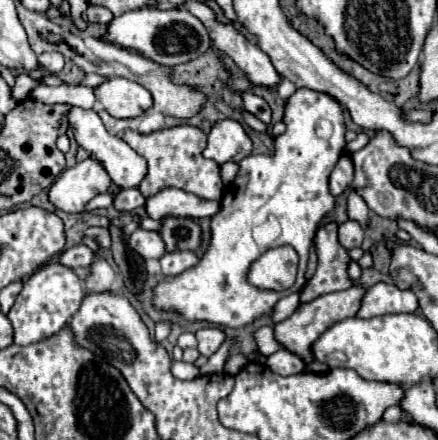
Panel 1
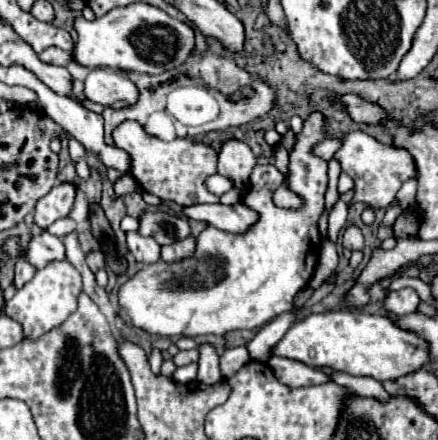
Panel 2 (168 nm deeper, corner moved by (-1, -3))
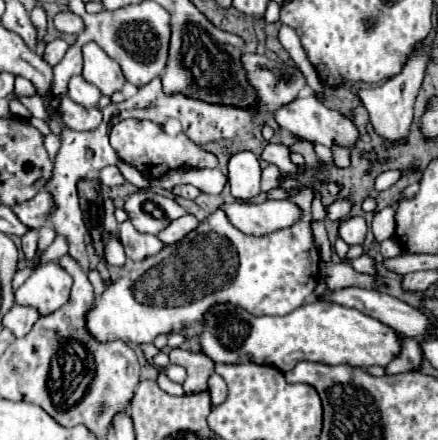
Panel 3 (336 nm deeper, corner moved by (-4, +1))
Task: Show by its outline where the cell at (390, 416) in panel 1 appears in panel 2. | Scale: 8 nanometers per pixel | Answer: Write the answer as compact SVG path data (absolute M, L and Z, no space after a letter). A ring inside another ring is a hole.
M333 374L331 376L339 386L345 386L349 392L366 396L370 398L379 398L379 400L388 400L389 394L384 390L382 384L373 378L357 378L349 374Z

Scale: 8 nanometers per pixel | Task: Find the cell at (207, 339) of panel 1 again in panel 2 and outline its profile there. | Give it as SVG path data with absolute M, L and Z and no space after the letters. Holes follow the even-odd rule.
M203 344L199 346L201 358L199 358L199 374L197 380L203 384L217 384L223 380L223 374L219 370L219 356L213 346Z

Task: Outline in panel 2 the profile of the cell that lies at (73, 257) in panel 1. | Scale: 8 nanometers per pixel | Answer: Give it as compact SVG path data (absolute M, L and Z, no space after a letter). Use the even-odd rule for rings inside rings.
M45 230L39 236L29 240L27 246L27 258L37 269L41 269L45 264L54 260L65 260L65 247L62 241ZM35 240L35 244L33 244Z

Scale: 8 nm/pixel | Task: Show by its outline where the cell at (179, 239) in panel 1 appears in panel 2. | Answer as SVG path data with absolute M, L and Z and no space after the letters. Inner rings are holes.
M143 210L139 216L139 234L153 238L157 244L171 244L173 240L181 240L189 236L189 222L177 214L169 212L151 212Z

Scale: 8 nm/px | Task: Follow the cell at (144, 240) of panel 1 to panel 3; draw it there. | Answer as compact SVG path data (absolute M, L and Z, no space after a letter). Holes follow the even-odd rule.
M128 220L120 224L120 240L130 260L146 260L162 250L162 242L156 236L140 234Z

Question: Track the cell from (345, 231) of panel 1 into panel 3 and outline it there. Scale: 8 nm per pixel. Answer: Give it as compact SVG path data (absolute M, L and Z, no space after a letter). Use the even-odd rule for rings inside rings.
M348 218L344 222L340 222L340 228L338 228L338 234L340 238L348 244L348 246L354 246L354 244L364 244L364 238L366 238L366 222L364 218Z

